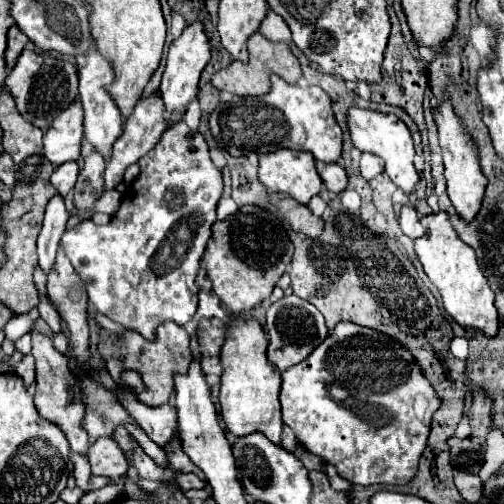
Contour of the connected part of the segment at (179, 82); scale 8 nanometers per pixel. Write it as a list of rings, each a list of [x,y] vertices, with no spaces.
[[[199,22],[187,24],[183,28],[181,36],[175,38],[169,46],[167,66],[165,66],[165,72],[163,72],[163,82],[159,86],[161,98],[163,98],[167,110],[185,112],[185,108],[191,104],[191,100],[197,98],[199,76],[201,76],[203,68],[209,64],[209,60],[211,60],[211,44],[209,44],[207,32],[203,32],[203,24],[199,24]]]

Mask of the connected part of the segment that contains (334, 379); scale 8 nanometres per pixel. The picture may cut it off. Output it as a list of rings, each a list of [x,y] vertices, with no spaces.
[[[339,322],[303,362],[285,370],[281,376],[283,422],[293,428],[297,440],[311,454],[333,464],[341,478],[359,486],[399,486],[413,480],[419,468],[419,458],[427,446],[431,416],[441,400],[423,376],[417,360],[395,338],[353,322]]]

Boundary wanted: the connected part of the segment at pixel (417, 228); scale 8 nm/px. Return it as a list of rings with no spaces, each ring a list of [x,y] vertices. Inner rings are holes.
[[[403,206],[401,210],[401,216],[399,216],[399,224],[401,224],[401,230],[409,236],[409,238],[419,238],[425,234],[425,228],[421,226],[419,218],[417,218],[417,212],[413,206]]]

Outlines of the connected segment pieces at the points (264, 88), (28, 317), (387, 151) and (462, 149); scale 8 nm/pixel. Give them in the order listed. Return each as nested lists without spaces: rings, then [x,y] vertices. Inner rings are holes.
[[[253,34],[249,38],[249,62],[247,64],[231,62],[225,70],[219,70],[213,76],[213,86],[217,90],[227,90],[237,96],[263,96],[271,90],[271,82],[269,82],[271,74],[281,76],[289,84],[297,84],[297,80],[301,78],[303,72],[301,72],[299,60],[293,56],[293,52],[289,50],[289,46],[285,42],[269,42],[261,34]]]
[[[33,308],[22,315],[14,315],[5,325],[4,333],[7,339],[18,341],[25,333],[32,329],[33,323],[39,318],[39,311]]]
[[[349,108],[349,112],[347,112],[347,126],[349,126],[349,134],[351,134],[353,144],[361,152],[371,152],[371,154],[377,154],[379,158],[383,158],[383,162],[387,166],[387,174],[393,180],[393,184],[409,194],[415,188],[415,184],[419,182],[419,174],[417,174],[415,166],[413,166],[415,150],[413,150],[411,132],[405,126],[405,122],[399,120],[397,116],[383,114],[379,110]]]
[[[449,96],[435,108],[435,122],[439,128],[439,142],[443,150],[443,160],[445,160],[445,178],[447,178],[447,194],[459,214],[461,220],[473,220],[479,214],[481,202],[483,202],[483,192],[487,186],[487,178],[481,172],[477,150],[469,146],[469,138],[465,136],[461,120],[455,116],[453,106],[449,102]]]

